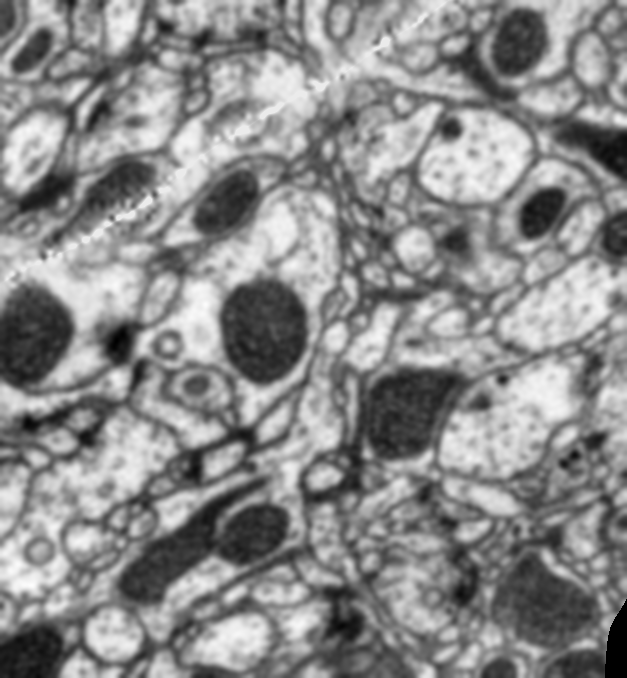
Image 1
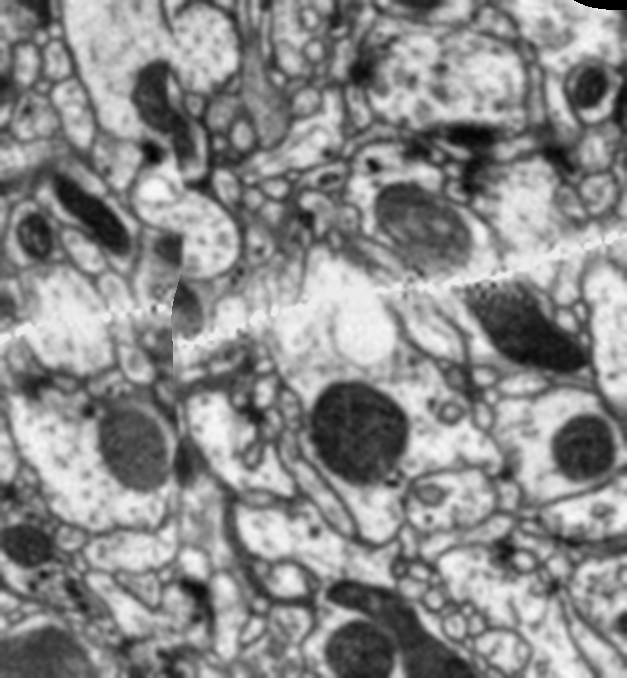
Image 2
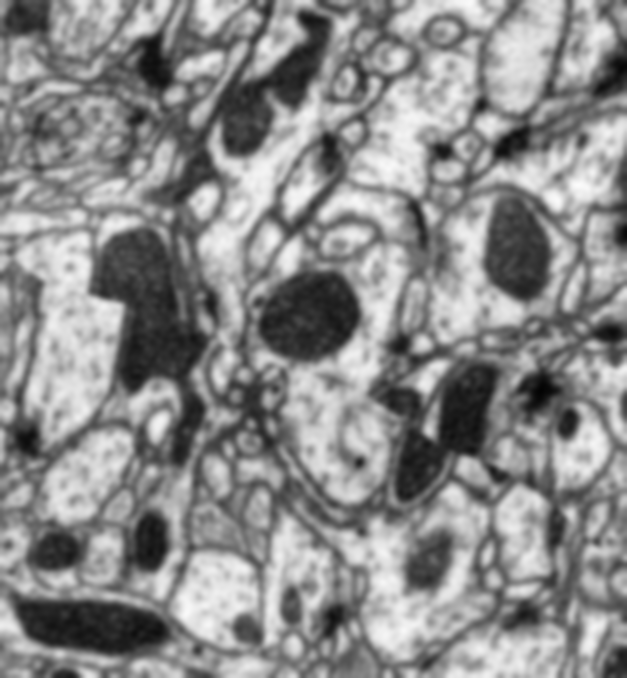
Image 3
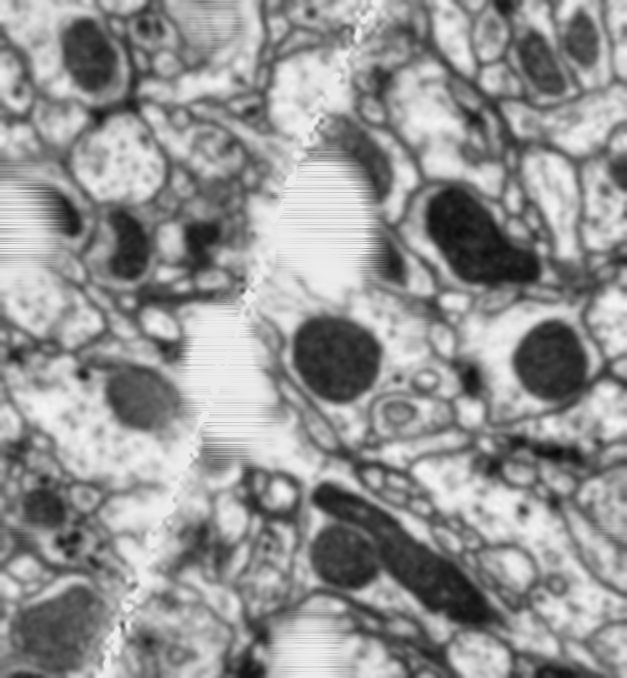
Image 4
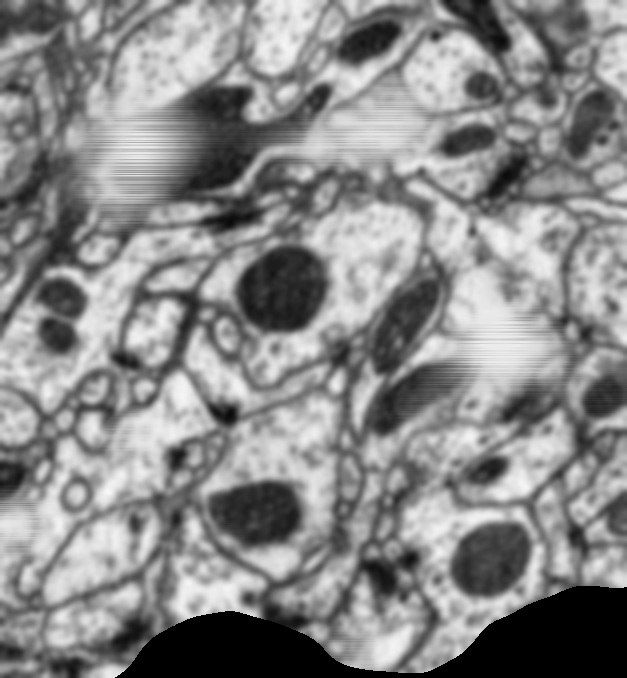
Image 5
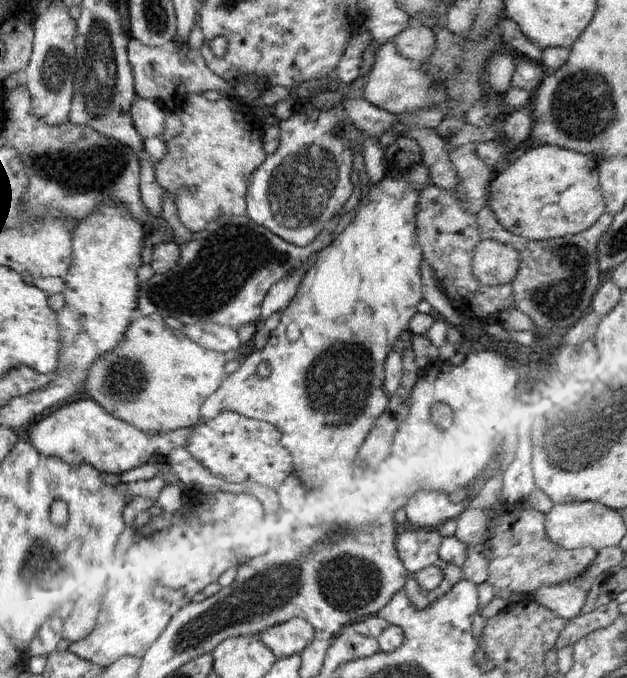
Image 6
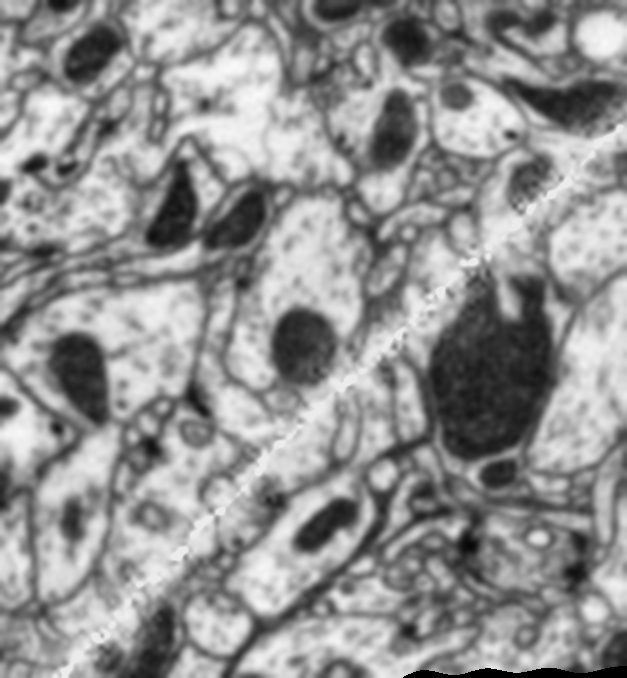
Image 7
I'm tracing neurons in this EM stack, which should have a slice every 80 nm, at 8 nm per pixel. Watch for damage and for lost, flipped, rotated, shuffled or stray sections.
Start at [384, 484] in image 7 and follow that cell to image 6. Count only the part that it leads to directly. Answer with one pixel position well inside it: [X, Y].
[426, 510]

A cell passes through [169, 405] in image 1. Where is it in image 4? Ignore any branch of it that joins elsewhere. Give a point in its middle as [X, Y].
[384, 556]

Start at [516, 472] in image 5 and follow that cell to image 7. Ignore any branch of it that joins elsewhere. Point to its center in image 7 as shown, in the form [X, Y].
[27, 155]

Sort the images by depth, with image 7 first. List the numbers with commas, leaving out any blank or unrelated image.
7, 5, 3, 1, 4, 2, 6

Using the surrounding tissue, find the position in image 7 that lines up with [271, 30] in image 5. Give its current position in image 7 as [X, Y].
[599, 243]

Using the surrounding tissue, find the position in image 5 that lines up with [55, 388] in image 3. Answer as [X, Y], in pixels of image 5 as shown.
[201, 21]

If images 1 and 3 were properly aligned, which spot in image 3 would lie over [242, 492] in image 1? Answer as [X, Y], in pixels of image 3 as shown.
[271, 160]

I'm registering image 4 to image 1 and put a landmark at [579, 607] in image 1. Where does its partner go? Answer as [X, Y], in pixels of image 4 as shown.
[30, 630]

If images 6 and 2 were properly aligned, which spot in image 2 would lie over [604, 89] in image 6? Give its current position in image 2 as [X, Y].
[146, 83]

